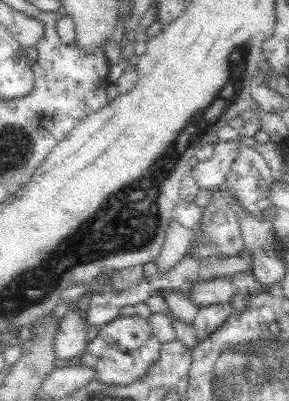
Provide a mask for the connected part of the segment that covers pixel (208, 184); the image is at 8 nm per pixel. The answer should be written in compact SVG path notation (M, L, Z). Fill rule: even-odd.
M219 141L214 145L211 159L196 160L196 165L191 165L188 175L199 186L199 190L213 191L226 184L237 154L237 142L239 141Z

